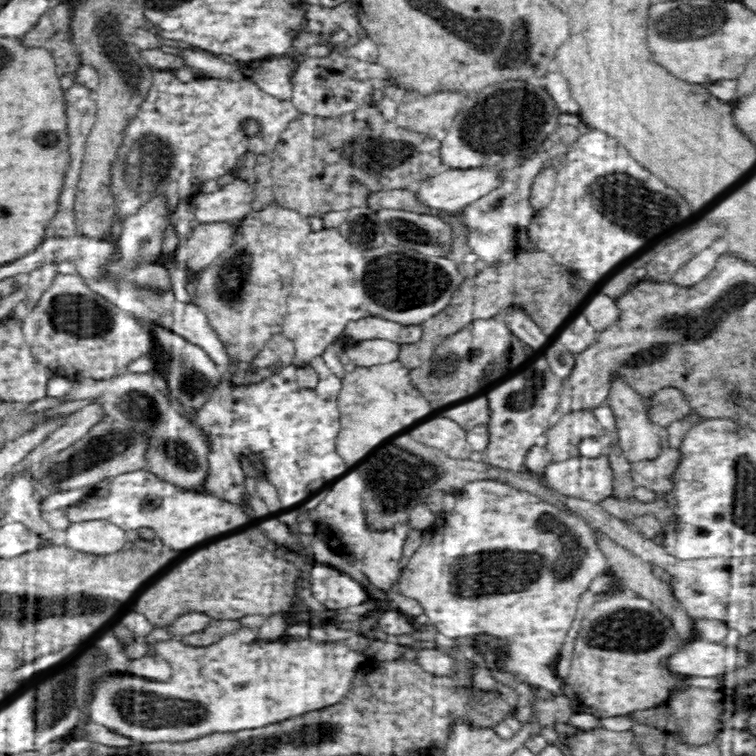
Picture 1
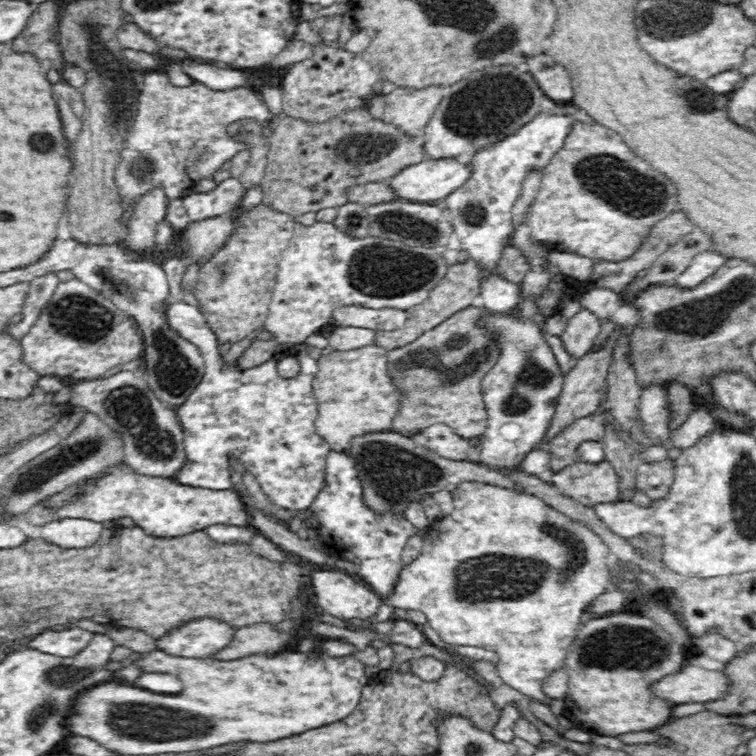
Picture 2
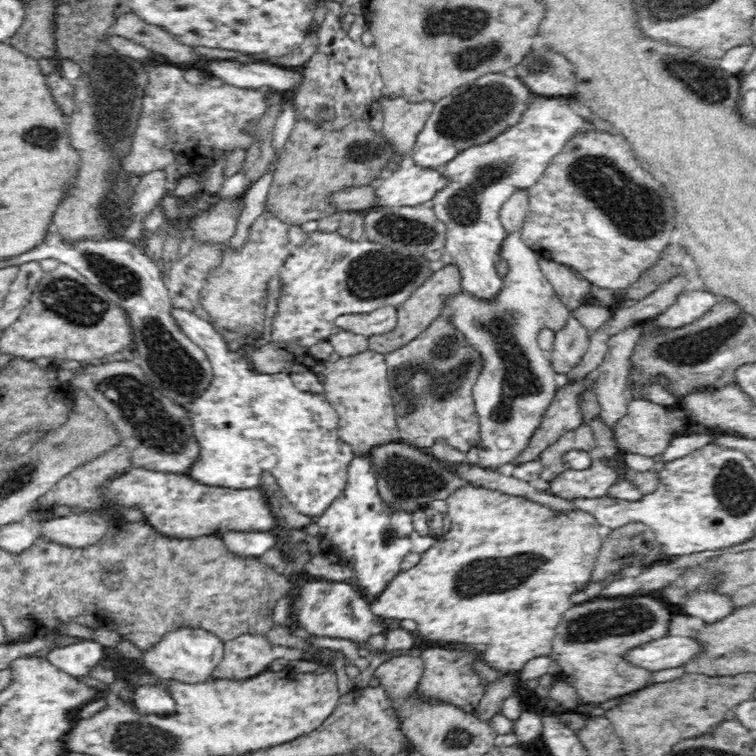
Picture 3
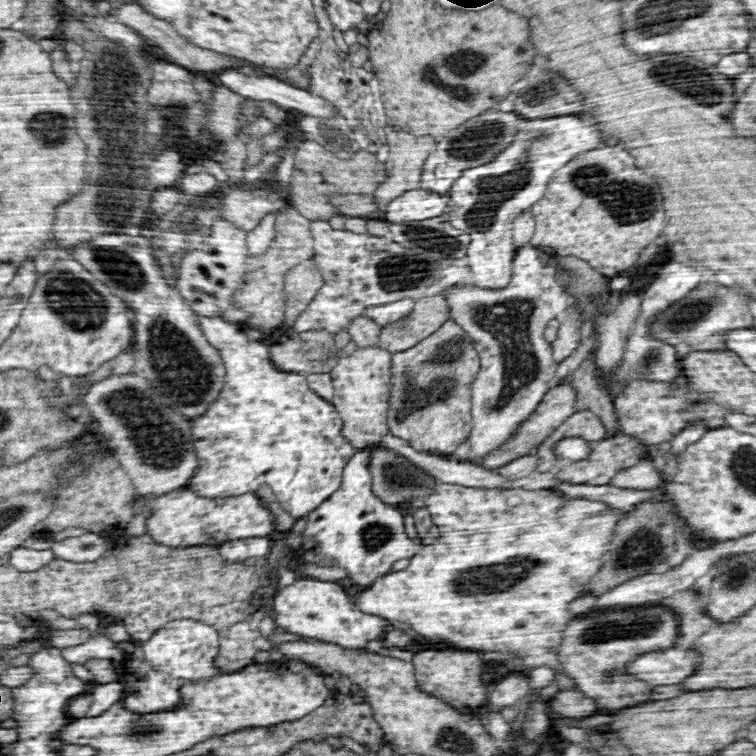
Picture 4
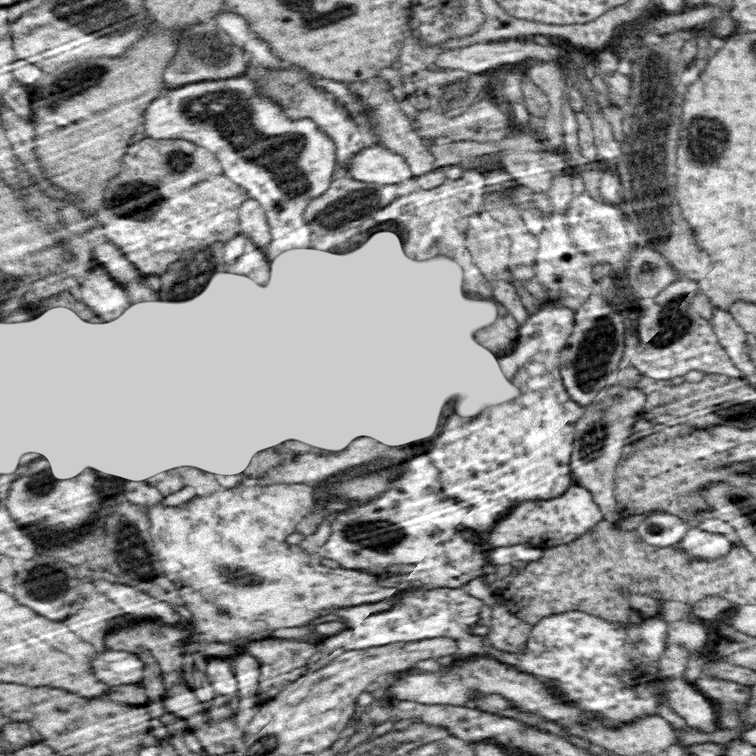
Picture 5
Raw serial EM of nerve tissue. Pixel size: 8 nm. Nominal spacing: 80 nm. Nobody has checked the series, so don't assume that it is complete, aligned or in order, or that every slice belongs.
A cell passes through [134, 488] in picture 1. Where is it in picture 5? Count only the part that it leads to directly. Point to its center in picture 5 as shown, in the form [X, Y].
[546, 523]

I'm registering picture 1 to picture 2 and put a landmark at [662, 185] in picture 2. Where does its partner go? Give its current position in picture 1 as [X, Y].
[671, 206]

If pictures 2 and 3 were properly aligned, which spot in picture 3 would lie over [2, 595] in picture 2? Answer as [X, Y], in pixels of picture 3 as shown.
[10, 602]

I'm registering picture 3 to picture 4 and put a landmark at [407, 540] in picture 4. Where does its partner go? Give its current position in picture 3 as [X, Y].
[420, 539]

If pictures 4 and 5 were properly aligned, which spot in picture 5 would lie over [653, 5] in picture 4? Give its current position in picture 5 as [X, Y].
[100, 3]

